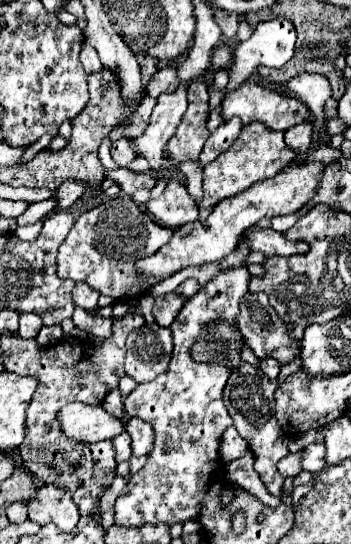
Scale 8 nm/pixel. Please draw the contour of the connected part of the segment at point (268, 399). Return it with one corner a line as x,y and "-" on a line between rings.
244,364
238,370
230,372
228,384
224,388
224,406
234,420
234,428
240,432
240,436
248,442
256,456
256,472
260,474
262,482
266,484
268,492
272,496
282,496
282,484
284,478
278,474
276,464
280,458
288,454
288,438
280,436
280,426
274,416
274,390
278,386
278,380
268,380
258,368

